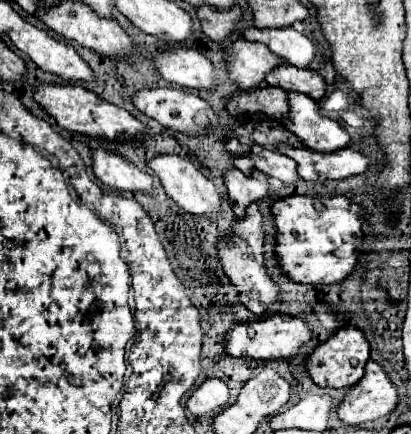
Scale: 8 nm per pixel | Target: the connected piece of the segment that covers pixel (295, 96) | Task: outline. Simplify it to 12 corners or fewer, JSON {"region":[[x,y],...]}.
{"region":[[291,93],[291,133],[313,151],[351,145],[339,121],[319,113],[305,93]]}

